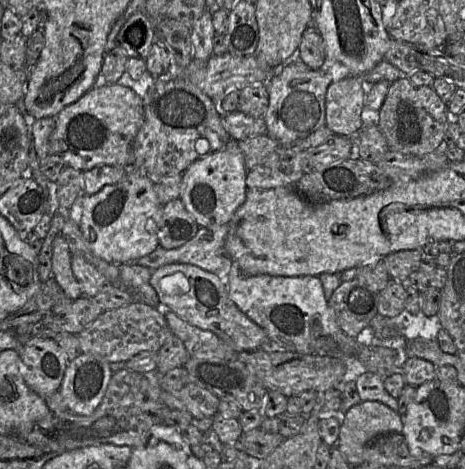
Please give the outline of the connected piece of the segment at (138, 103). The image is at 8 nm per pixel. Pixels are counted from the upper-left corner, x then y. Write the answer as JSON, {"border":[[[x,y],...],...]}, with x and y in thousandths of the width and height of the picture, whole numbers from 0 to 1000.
{"border":[[[206,177],[172,211],[142,226],[120,249],[120,269],[105,294],[108,328],[125,330],[142,356],[174,367],[211,354],[247,352],[271,360],[286,356],[286,303],[310,260],[305,209],[284,190],[249,177]]]}

